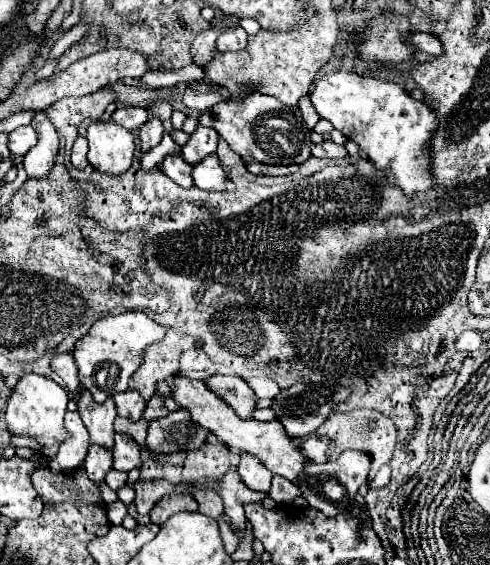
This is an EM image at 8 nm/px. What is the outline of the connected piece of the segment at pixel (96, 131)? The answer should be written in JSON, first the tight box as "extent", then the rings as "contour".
{"extent":[87,121,135,175],"contour":[[[93,121],[87,127],[89,163],[107,175],[119,175],[131,167],[135,141],[133,133],[115,121]]]}

